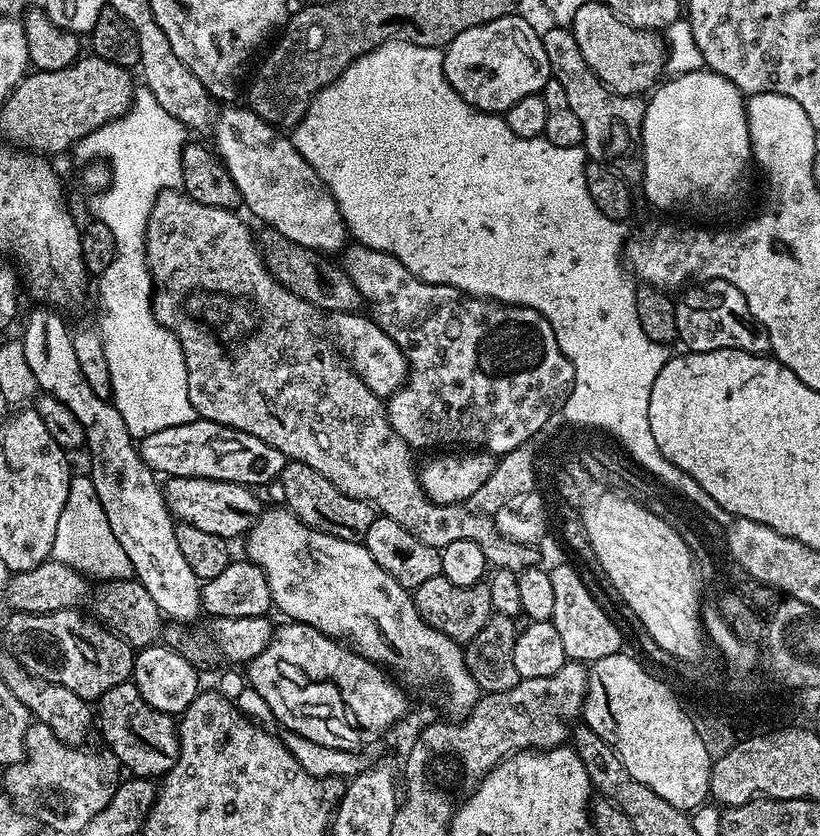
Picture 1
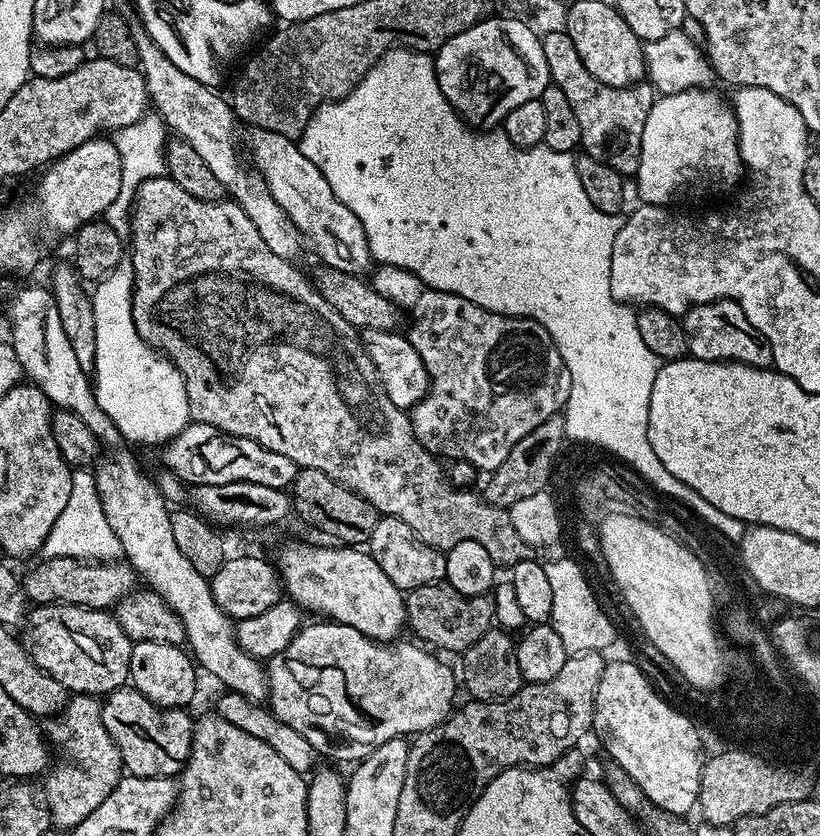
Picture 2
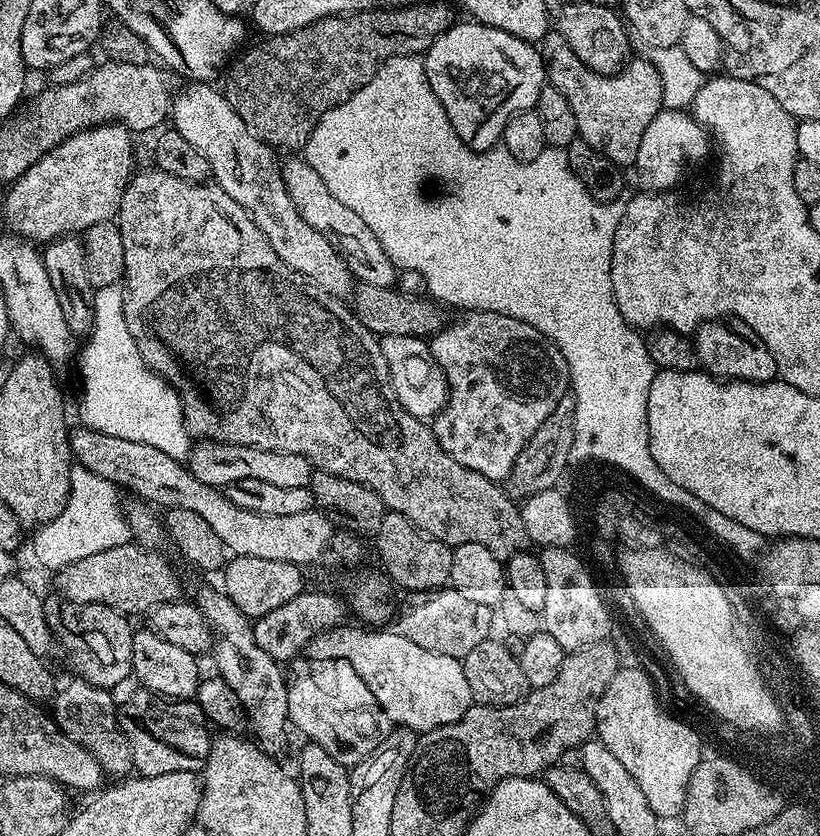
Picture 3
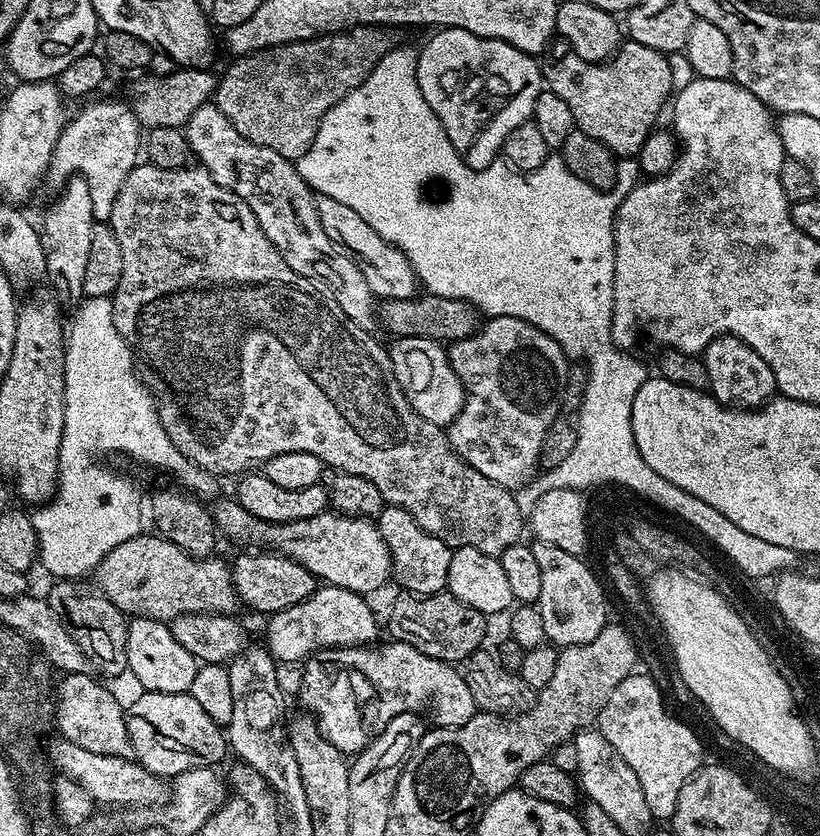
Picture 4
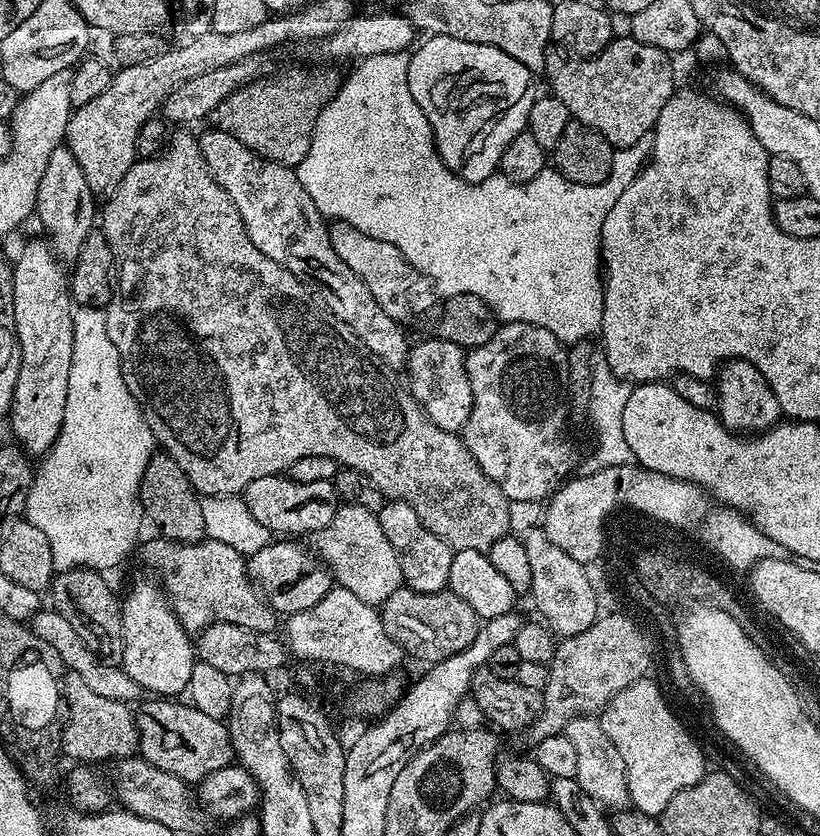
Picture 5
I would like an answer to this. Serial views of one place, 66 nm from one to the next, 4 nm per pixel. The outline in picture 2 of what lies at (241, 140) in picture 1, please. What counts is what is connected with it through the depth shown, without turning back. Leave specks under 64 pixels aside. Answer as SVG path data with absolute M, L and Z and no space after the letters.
M253 127L251 131L248 136L248 144L253 152L252 160L250 156L251 167L266 182L268 193L300 231L301 237L307 243L308 240L312 243L313 250L320 255L321 265L352 272L355 276L364 276L374 264L370 246L366 242L366 232L362 230L362 222L358 222L358 217L350 211L350 206L342 206L342 202L338 202L334 190L330 190L330 182L322 178L322 170L318 170L318 166L314 166L314 162L310 162L306 154L302 154L299 143L293 137L274 134L265 128Z

